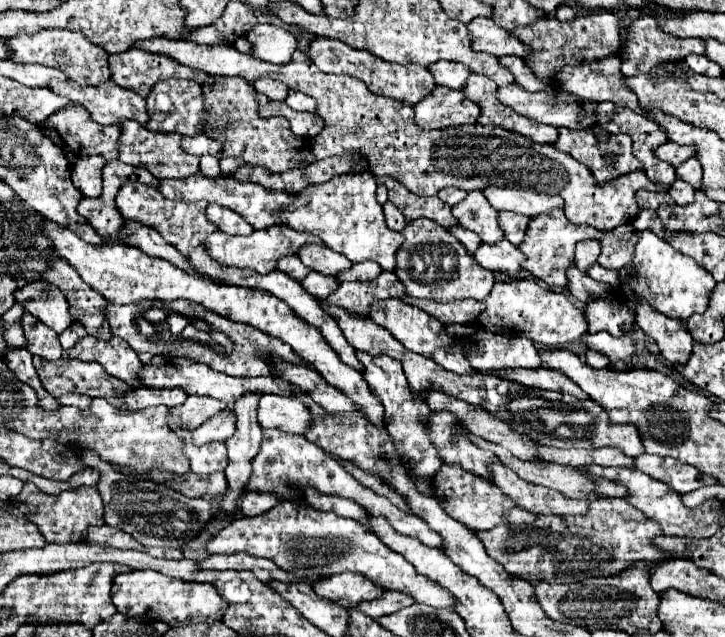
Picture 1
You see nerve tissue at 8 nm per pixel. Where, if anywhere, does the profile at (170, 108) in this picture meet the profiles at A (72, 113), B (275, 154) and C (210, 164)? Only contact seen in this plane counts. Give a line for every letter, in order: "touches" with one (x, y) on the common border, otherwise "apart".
A: apart
B: touches (204, 107)
C: apart

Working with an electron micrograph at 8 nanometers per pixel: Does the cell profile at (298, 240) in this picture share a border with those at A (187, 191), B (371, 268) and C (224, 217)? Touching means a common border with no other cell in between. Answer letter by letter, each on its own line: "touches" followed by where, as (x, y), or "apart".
A: touches (269, 226)
B: apart
C: touches (235, 234)

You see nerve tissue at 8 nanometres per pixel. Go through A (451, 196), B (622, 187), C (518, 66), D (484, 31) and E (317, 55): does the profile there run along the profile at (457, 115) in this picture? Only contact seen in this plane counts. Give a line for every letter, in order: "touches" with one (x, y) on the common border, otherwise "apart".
A: apart
B: touches (437, 128)
C: apart
D: apart
E: touches (425, 96)

